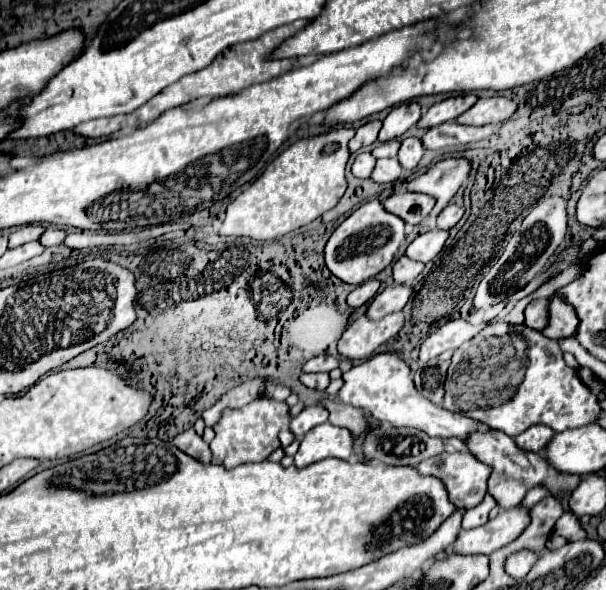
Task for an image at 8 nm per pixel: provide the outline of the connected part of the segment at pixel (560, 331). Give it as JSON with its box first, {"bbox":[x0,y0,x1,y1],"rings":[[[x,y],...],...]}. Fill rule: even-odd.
{"bbox":[543,295,579,341],"rings":[[[553,295],[551,297],[551,323],[547,325],[543,335],[555,341],[565,339],[565,337],[575,337],[577,325],[579,325],[579,319],[575,317],[575,311],[571,309],[571,305],[567,305],[561,297]]]}

